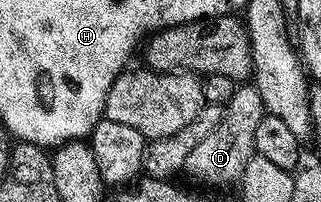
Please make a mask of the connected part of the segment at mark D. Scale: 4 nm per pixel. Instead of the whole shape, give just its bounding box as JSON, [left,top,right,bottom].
[183,82,266,185]

